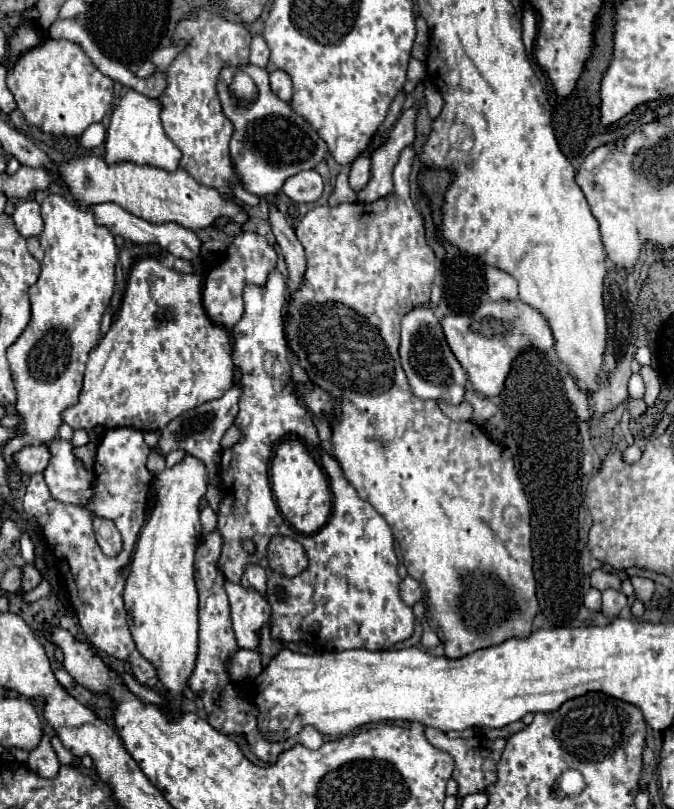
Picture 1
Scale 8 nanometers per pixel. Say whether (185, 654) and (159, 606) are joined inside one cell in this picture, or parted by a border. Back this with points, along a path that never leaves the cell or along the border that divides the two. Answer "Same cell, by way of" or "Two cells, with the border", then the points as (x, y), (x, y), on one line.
Same cell, by way of (168, 629)

